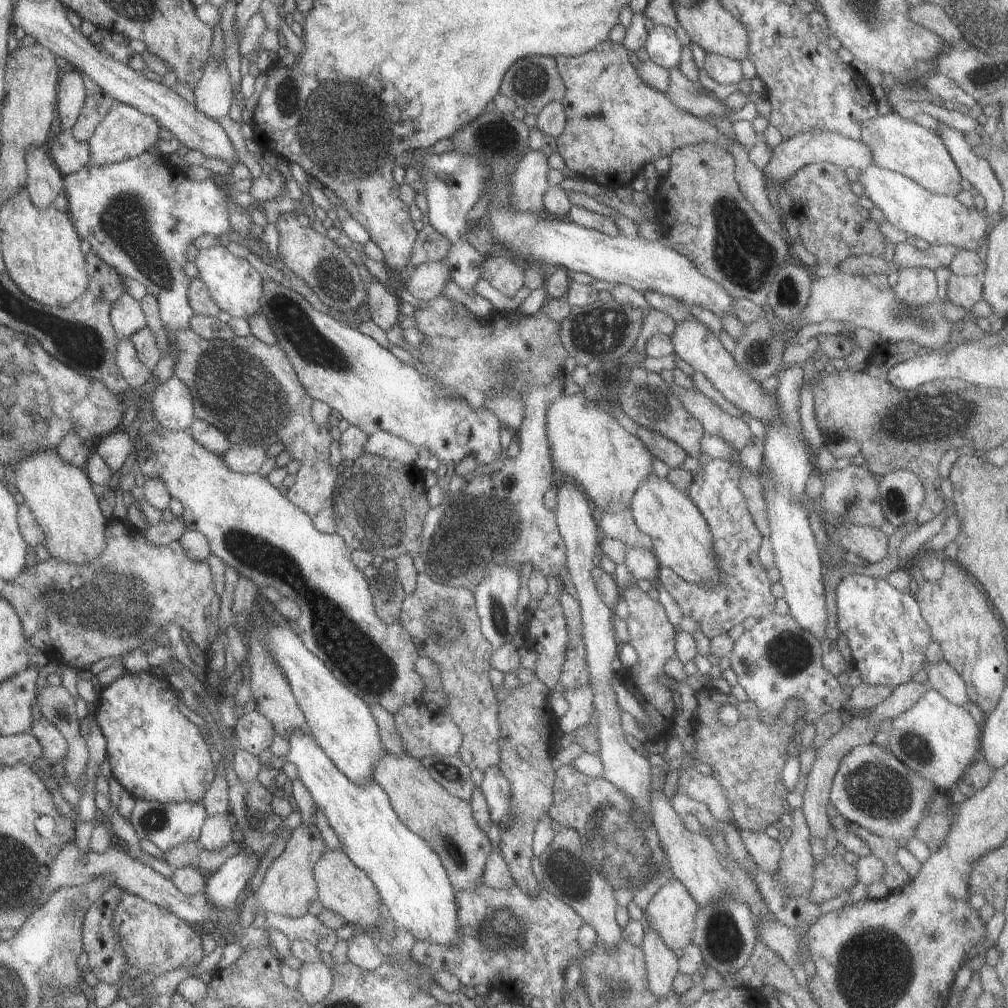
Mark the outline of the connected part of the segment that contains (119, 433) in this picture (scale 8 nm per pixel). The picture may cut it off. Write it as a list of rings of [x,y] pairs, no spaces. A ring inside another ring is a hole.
[[[125,428],[113,430],[107,436],[101,436],[93,444],[93,452],[105,460],[105,464],[113,470],[113,474],[115,474],[115,470],[119,470],[125,464],[127,456],[133,454],[133,450],[137,450],[135,438],[129,440]]]

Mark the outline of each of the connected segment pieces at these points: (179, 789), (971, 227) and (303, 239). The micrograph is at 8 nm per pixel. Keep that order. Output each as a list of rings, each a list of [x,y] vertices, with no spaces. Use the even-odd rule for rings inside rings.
[[[151,670],[139,672],[139,674],[127,674],[123,672],[115,682],[101,688],[97,694],[95,704],[95,722],[101,728],[101,734],[107,742],[107,760],[113,780],[117,784],[133,794],[137,800],[155,800],[155,802],[199,802],[213,782],[215,768],[213,760],[209,756],[209,750],[205,746],[205,740],[201,736],[201,730],[191,724],[179,710],[175,700],[173,686],[165,680],[165,676],[157,676]]]
[[[871,164],[857,172],[857,182],[861,184],[863,194],[873,202],[873,208],[877,208],[891,226],[905,232],[909,240],[925,240],[929,246],[955,246],[959,250],[975,252],[979,242],[989,234],[981,212],[965,208],[953,196],[931,194],[899,172]]]
[[[295,214],[277,216],[273,226],[277,228],[279,234],[279,244],[277,244],[279,260],[289,272],[305,280],[305,286],[325,306],[329,306],[335,312],[355,312],[365,302],[365,294],[367,294],[365,286],[357,274],[353,260],[347,258],[347,252],[343,248],[335,246],[335,242],[329,240],[325,234],[317,234],[309,226],[307,228],[299,226]]]

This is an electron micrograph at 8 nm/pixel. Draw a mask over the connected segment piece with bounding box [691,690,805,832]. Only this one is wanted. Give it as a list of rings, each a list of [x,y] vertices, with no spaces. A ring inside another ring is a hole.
[[[699,690],[697,698],[697,720],[693,720],[693,758],[705,762],[711,768],[711,776],[727,790],[727,800],[731,804],[731,820],[739,830],[765,832],[779,816],[789,814],[791,806],[787,804],[789,790],[781,782],[781,770],[787,762],[787,742],[797,738],[793,734],[793,720],[805,716],[805,704],[787,702],[783,712],[765,726],[759,722],[757,706],[747,702],[737,702],[731,694],[721,694],[715,690]],[[721,704],[733,704],[739,710],[739,720],[735,726],[727,728],[717,720],[717,710]]]

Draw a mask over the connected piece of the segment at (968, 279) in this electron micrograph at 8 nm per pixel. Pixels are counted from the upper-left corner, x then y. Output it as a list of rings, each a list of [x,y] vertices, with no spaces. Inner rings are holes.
[[[955,276],[947,280],[947,300],[953,306],[965,308],[965,312],[971,310],[971,306],[981,300],[981,278],[979,276]]]

